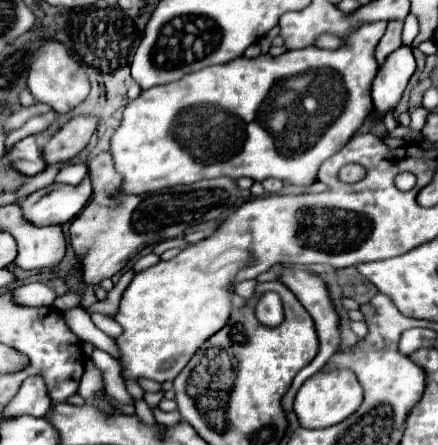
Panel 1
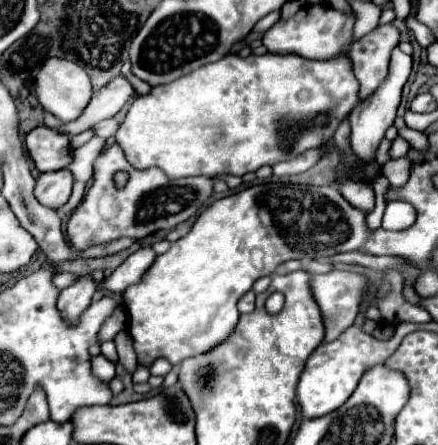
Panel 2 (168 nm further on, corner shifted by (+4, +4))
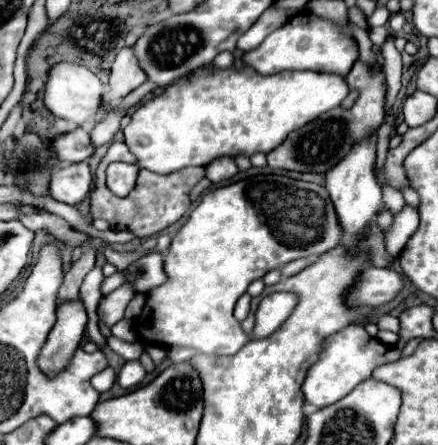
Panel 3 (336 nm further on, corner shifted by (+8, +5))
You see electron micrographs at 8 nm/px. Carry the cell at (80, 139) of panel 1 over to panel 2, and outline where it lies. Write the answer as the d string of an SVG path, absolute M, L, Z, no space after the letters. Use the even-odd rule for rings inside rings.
M118 74L116 78L112 78L108 82L108 86L104 86L102 90L98 90L90 104L86 106L84 114L72 122L68 122L68 126L62 126L58 130L62 130L68 136L76 136L84 130L90 130L94 124L112 118L120 112L120 108L136 94L134 86L130 84L130 80L124 74Z

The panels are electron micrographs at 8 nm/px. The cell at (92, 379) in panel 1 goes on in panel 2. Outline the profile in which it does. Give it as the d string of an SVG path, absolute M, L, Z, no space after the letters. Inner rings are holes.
M102 354L94 356L92 368L94 368L94 374L100 376L104 382L110 382L114 378L114 364L106 356L102 356Z

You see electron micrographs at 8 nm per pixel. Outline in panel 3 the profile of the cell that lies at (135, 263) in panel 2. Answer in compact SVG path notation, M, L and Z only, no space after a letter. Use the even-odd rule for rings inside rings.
M144 253L140 259L136 259L132 265L124 269L126 283L136 291L136 293L148 293L150 289L162 285L166 281L164 271L162 271L164 255L162 253Z

